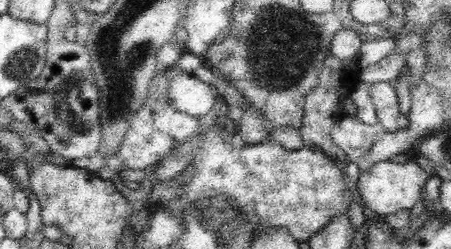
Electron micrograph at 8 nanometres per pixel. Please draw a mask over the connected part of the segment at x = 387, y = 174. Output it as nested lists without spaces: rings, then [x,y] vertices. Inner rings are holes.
[[[389,160],[375,162],[370,170],[359,174],[354,192],[368,214],[386,217],[387,214],[395,213],[400,209],[412,209],[412,206],[419,200],[421,188],[428,176],[430,175],[413,161],[407,163],[394,163]]]

